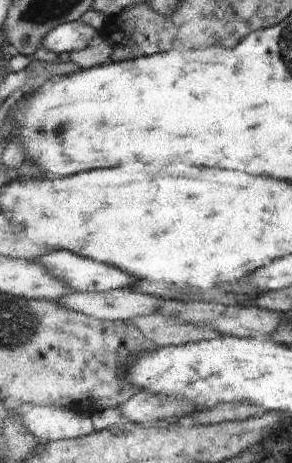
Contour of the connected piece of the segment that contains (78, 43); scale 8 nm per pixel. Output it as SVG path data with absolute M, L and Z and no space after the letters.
M69 22L59 26L46 38L42 55L80 52L87 49L98 35L98 29L85 22Z

